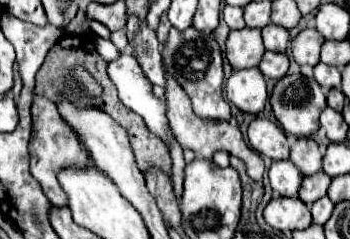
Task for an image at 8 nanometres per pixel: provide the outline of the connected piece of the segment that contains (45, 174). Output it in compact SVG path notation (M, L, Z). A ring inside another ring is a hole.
M35 96L31 114L33 114L33 138L29 142L31 174L41 184L41 188L45 190L45 194L49 196L49 200L55 206L67 206L67 194L63 192L63 188L57 182L57 172L63 168L87 168L89 164L93 164L91 156L87 152L87 148L83 148L83 142L79 140L77 132L65 124L57 106L51 100L47 100L43 96Z

